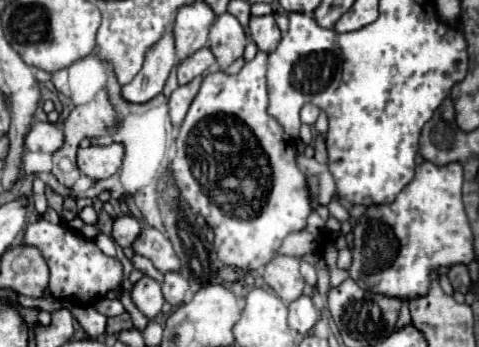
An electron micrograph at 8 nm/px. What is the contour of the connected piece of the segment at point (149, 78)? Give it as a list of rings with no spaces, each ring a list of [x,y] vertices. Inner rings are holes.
[[[167,32],[157,46],[147,52],[147,60],[141,72],[133,78],[131,84],[121,88],[121,96],[131,104],[145,104],[159,96],[165,88],[171,68],[177,64],[175,60],[175,44],[173,34]]]

